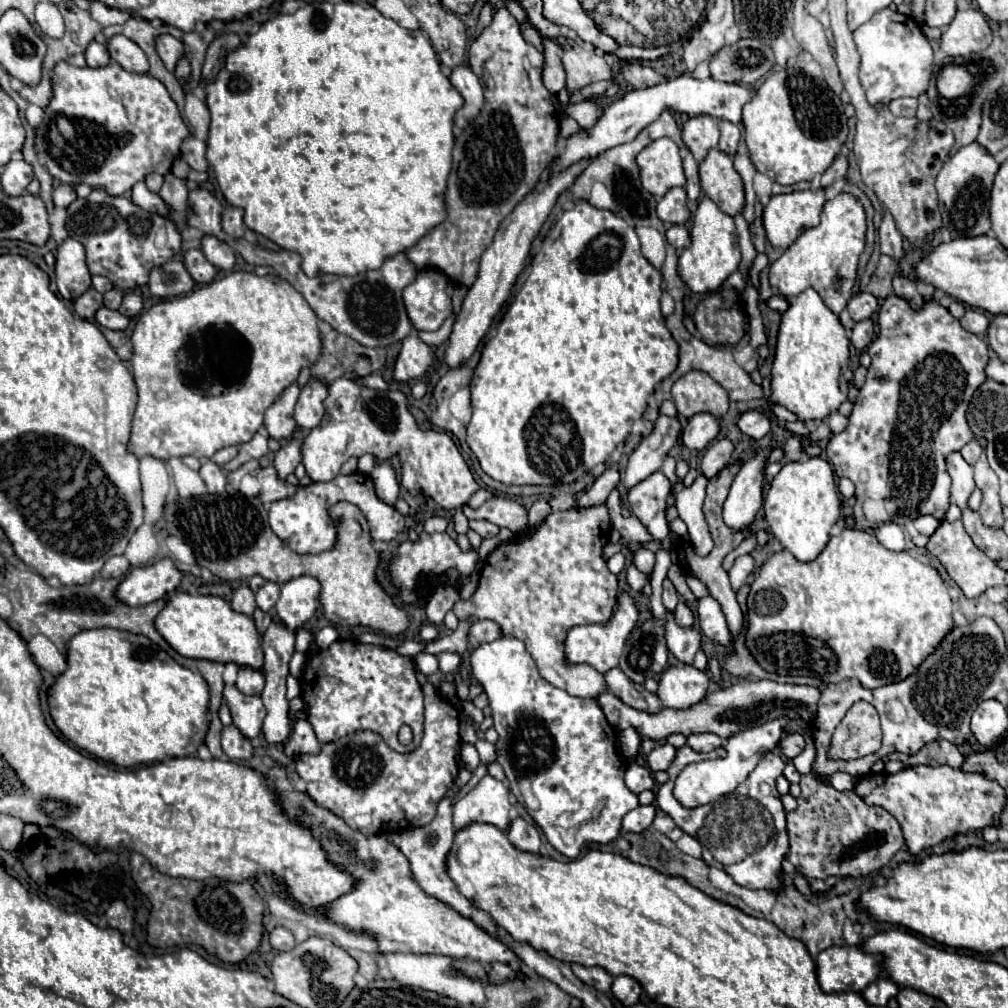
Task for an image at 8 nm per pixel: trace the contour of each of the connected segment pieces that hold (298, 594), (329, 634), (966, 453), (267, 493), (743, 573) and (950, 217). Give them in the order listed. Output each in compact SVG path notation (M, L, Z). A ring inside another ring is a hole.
M302 576L294 578L280 588L280 600L274 608L274 618L284 624L290 632L302 628L318 608L320 584L316 578Z
M326 626L316 634L316 646L320 648L328 648L336 640L338 640L338 630L334 626Z
M972 440L972 442L968 442L968 444L960 450L960 454L962 454L962 458L964 458L970 466L974 466L976 460L980 458L980 454L982 454L982 446L980 446L976 440Z
M268 466L268 468L262 468L260 474L256 474L256 478L260 476L260 500L266 502L276 502L276 500L282 500L282 498L288 498L296 492L296 486L288 484L286 480L280 480L276 476L276 468Z
M740 556L736 562L734 562L734 566L732 566L732 570L730 570L730 584L732 584L732 588L738 592L740 588L742 588L742 584L746 582L746 578L752 574L752 570L754 570L754 560L752 560L752 556Z
M976 142L962 146L956 154L952 154L944 162L936 178L936 190L938 190L940 212L944 214L944 226L950 230L952 238L974 238L990 230L990 218L988 218L990 192L998 168L1000 164L994 160L994 156L990 156L988 150Z

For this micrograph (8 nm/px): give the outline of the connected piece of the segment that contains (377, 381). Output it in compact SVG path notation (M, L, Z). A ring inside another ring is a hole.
M372 374L372 376L364 376L364 378L358 378L356 380L358 384L364 384L368 388L376 388L376 390L386 390L388 384L384 382L384 378L380 374Z

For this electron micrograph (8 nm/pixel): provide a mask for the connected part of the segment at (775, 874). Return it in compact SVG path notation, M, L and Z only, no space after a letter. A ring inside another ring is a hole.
M690 746L678 748L676 758L674 758L672 766L668 768L668 776L670 778L668 778L668 782L664 786L660 786L660 790L656 794L656 802L668 816L674 818L674 822L678 824L680 830L684 830L686 834L698 838L698 842L704 846L704 862L708 866L722 868L724 872L728 872L734 878L734 882L738 882L744 888L778 890L780 888L780 864L782 864L784 856L788 854L786 812L784 812L782 802L780 802L776 784L774 784L774 780L784 770L784 762L782 762L780 754L766 752L760 758L760 762L754 768L754 772L746 778L746 782L742 782L734 792L730 792L724 798L720 798L716 806L710 804L710 806L686 810L672 796L674 780L676 780L676 776L680 774L680 770L686 764L698 762L698 760L714 760L714 758L722 758L722 756L724 756L724 748L716 748L716 750L708 752L708 754L694 752ZM712 850L720 850L720 852L728 850L728 852L732 852L732 862L716 860Z

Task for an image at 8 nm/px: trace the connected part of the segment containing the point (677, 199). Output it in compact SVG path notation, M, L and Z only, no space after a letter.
M670 188L658 202L658 216L666 224L684 224L690 216L684 188Z

